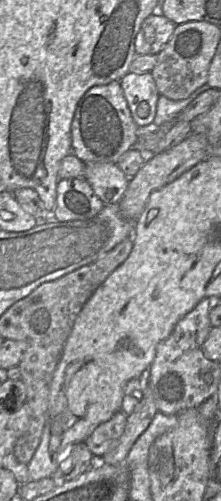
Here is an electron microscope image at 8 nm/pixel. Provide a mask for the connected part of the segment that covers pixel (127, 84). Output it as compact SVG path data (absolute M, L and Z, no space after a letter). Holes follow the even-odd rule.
M129 71L119 82L132 118L137 126L146 127L152 124L160 94L151 72ZM142 102L146 102L149 105L149 113L145 117L141 117L137 112L137 108Z

